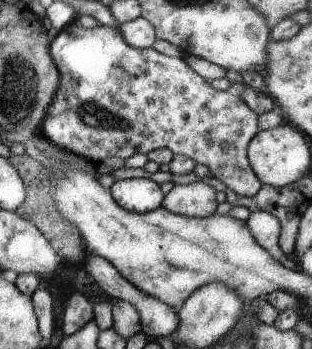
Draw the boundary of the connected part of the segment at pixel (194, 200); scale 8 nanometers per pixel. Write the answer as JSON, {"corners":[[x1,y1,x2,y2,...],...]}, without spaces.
{"corners":[[202,181,187,184,174,184,172,190,164,196,164,207,175,214,192,218,204,218,217,211,216,190]]}

